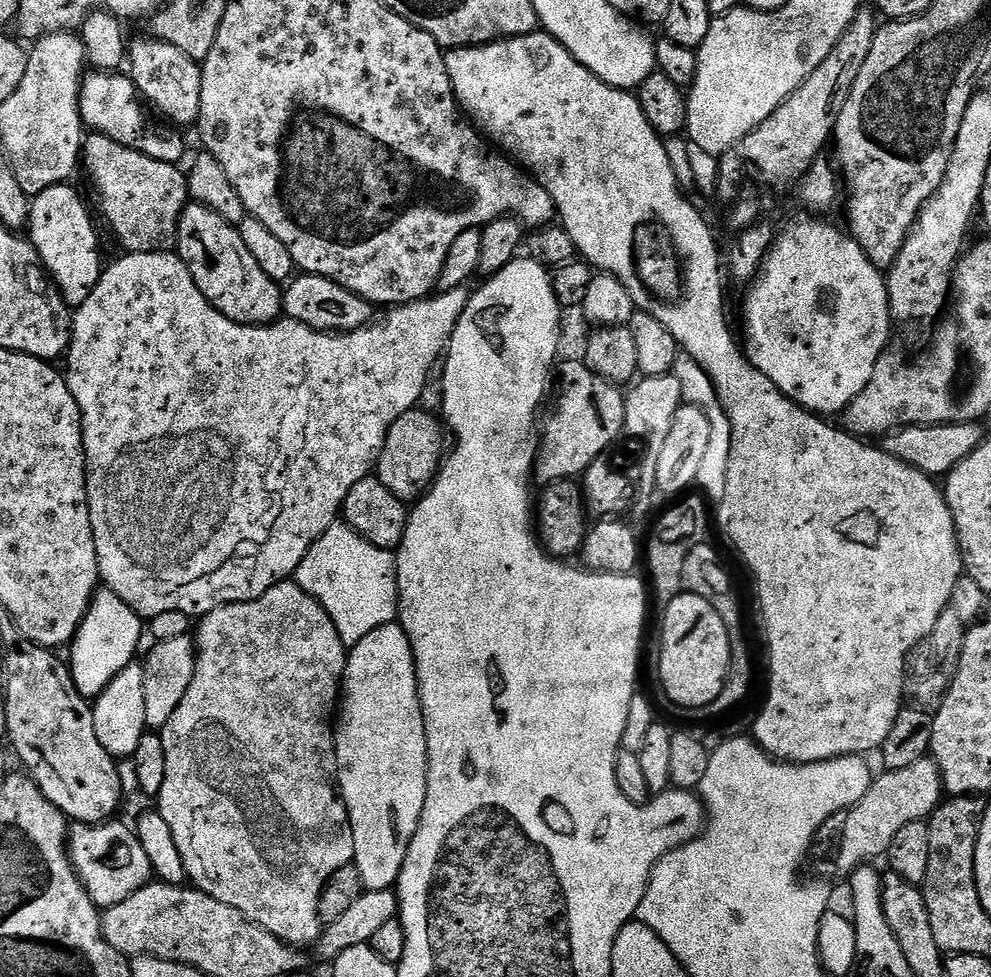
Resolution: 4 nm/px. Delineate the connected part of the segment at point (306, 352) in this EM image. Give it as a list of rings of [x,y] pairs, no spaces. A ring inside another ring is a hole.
[[[169,250],[169,251],[167,251],[167,252],[151,252],[151,253],[150,253],[150,254],[138,254],[138,253],[137,253],[137,252],[129,252],[129,253],[127,253],[127,254],[124,254],[124,255],[121,255],[121,257],[122,257],[122,258],[121,258],[121,260],[116,260],[116,261],[114,261],[114,262],[113,262],[113,264],[112,264],[112,265],[110,265],[110,266],[109,266],[109,268],[108,268],[108,269],[106,269],[106,270],[105,270],[105,272],[104,272],[104,273],[102,273],[102,274],[101,274],[101,276],[100,276],[100,281],[98,281],[98,282],[97,282],[97,284],[96,284],[96,281],[95,281],[95,283],[93,283],[93,284],[92,284],[92,285],[91,285],[91,288],[90,288],[90,291],[89,291],[89,293],[88,293],[88,297],[87,297],[87,298],[86,298],[86,302],[82,302],[82,306],[81,306],[81,307],[80,307],[80,308],[77,308],[77,309],[75,309],[75,312],[74,312],[74,315],[73,315],[73,316],[72,316],[72,317],[71,317],[71,320],[70,320],[70,327],[71,327],[71,329],[72,329],[72,342],[71,342],[71,344],[69,344],[69,345],[68,345],[68,351],[67,351],[67,353],[66,353],[66,361],[67,361],[67,360],[68,360],[68,372],[67,372],[67,371],[66,371],[66,379],[67,379],[67,382],[68,382],[68,389],[69,389],[69,390],[70,390],[70,394],[74,394],[74,398],[75,398],[75,399],[76,399],[76,401],[77,401],[77,402],[78,402],[78,410],[79,410],[79,411],[80,411],[80,413],[81,413],[81,414],[82,414],[82,438],[83,438],[83,439],[84,439],[84,469],[86,469],[86,470],[87,470],[87,472],[88,472],[88,505],[89,505],[89,506],[90,506],[90,526],[91,526],[91,527],[92,527],[92,529],[93,529],[93,530],[94,530],[94,546],[95,546],[95,547],[96,547],[96,553],[97,553],[97,554],[98,554],[98,566],[99,566],[99,567],[100,567],[100,578],[101,578],[101,581],[102,581],[102,584],[103,584],[103,587],[105,587],[105,588],[108,588],[108,589],[110,589],[110,590],[111,590],[111,592],[113,592],[113,593],[114,593],[114,594],[118,594],[118,598],[122,598],[122,602],[126,602],[126,606],[130,606],[130,610],[134,610],[134,611],[135,611],[135,612],[136,612],[136,613],[138,613],[138,614],[139,614],[139,616],[141,616],[141,617],[142,617],[142,618],[151,618],[151,617],[154,617],[154,616],[157,616],[157,615],[158,615],[158,614],[166,614],[166,613],[167,613],[167,612],[169,612],[169,611],[170,611],[170,610],[178,610],[178,611],[179,611],[179,612],[181,612],[181,613],[182,613],[182,614],[186,614],[186,615],[187,615],[187,616],[188,616],[188,617],[190,617],[190,618],[199,618],[199,617],[202,617],[202,616],[205,616],[205,614],[207,614],[207,612],[212,612],[212,611],[214,611],[214,610],[215,610],[215,608],[221,608],[221,607],[222,607],[222,606],[226,606],[226,605],[227,605],[227,604],[241,604],[241,603],[242,603],[242,602],[250,602],[250,601],[251,601],[251,600],[253,600],[253,599],[254,599],[254,598],[262,598],[262,594],[266,594],[266,590],[270,590],[270,589],[271,589],[271,588],[272,588],[272,587],[273,587],[273,586],[275,586],[275,584],[281,584],[281,582],[282,582],[282,581],[283,581],[283,580],[286,580],[286,579],[289,579],[289,577],[291,577],[291,576],[292,576],[292,575],[293,575],[293,573],[295,573],[295,570],[296,570],[296,568],[297,568],[297,567],[298,567],[298,565],[299,565],[299,564],[300,564],[300,563],[301,563],[301,562],[302,562],[302,558],[306,558],[306,550],[310,550],[310,546],[314,546],[314,542],[318,542],[318,538],[322,538],[322,534],[326,534],[326,530],[330,530],[330,526],[331,526],[331,525],[332,525],[332,524],[335,524],[335,523],[337,523],[337,520],[338,520],[338,517],[339,517],[339,516],[340,516],[340,515],[341,515],[341,512],[342,512],[342,509],[343,509],[343,506],[344,506],[344,503],[345,503],[345,502],[346,502],[346,494],[350,494],[350,490],[351,490],[351,489],[352,489],[352,488],[353,488],[353,486],[354,486],[354,485],[355,485],[355,484],[357,484],[357,483],[358,483],[358,482],[362,482],[362,478],[366,478],[366,477],[367,477],[367,476],[371,476],[371,475],[373,475],[373,472],[374,472],[374,469],[375,469],[375,467],[376,467],[376,463],[377,463],[377,462],[378,462],[378,458],[379,458],[379,457],[380,457],[380,455],[381,455],[381,454],[382,454],[382,446],[383,446],[383,445],[384,445],[384,443],[385,443],[385,442],[386,442],[386,434],[387,434],[387,433],[388,433],[388,431],[389,431],[389,430],[390,430],[390,426],[394,426],[394,422],[398,422],[398,418],[402,418],[402,414],[406,414],[406,413],[407,413],[407,412],[409,412],[409,411],[410,411],[410,409],[411,409],[411,408],[414,408],[414,407],[417,407],[417,405],[419,405],[419,404],[420,404],[420,403],[421,403],[421,401],[420,401],[420,399],[422,399],[422,398],[423,398],[423,396],[424,396],[424,387],[426,387],[426,386],[427,386],[427,384],[428,384],[428,375],[430,375],[430,374],[431,374],[431,372],[432,372],[432,367],[434,367],[434,366],[435,366],[435,364],[436,364],[436,367],[437,367],[437,364],[438,364],[438,361],[439,361],[439,360],[440,360],[440,359],[441,359],[441,357],[443,357],[443,356],[444,356],[444,355],[445,355],[445,352],[446,352],[446,349],[447,349],[447,346],[448,346],[448,340],[449,340],[449,339],[450,339],[450,338],[451,338],[451,337],[452,337],[452,335],[453,335],[453,334],[454,334],[454,330],[455,330],[455,329],[456,329],[456,323],[458,323],[458,322],[459,322],[459,318],[460,318],[460,315],[461,315],[461,314],[462,314],[462,313],[463,313],[463,311],[464,311],[464,310],[466,310],[466,306],[467,306],[467,304],[468,304],[468,300],[469,300],[469,297],[470,297],[470,292],[469,292],[469,289],[468,289],[468,288],[467,288],[467,287],[464,287],[464,286],[461,286],[461,287],[459,287],[459,288],[450,288],[450,289],[447,289],[447,290],[440,290],[440,291],[437,291],[437,292],[436,292],[436,293],[435,293],[435,294],[433,294],[433,295],[431,295],[431,296],[429,296],[429,297],[427,297],[427,298],[425,298],[425,299],[422,299],[422,300],[416,300],[416,301],[414,301],[414,302],[413,302],[413,303],[412,303],[412,304],[401,304],[401,305],[399,305],[399,306],[392,306],[392,307],[389,307],[389,308],[388,308],[388,309],[387,309],[387,311],[385,311],[385,312],[388,312],[388,313],[386,313],[386,314],[385,314],[385,316],[384,316],[384,317],[382,317],[382,318],[381,318],[381,320],[379,320],[379,318],[376,318],[376,319],[373,319],[373,320],[372,320],[372,321],[371,321],[371,322],[369,322],[369,323],[367,323],[367,324],[365,324],[365,325],[364,325],[364,327],[363,327],[363,328],[355,328],[355,330],[353,330],[353,332],[346,332],[346,333],[343,333],[343,334],[333,334],[333,333],[330,333],[330,332],[319,332],[319,331],[318,331],[318,330],[314,330],[314,329],[313,329],[313,328],[311,328],[311,327],[310,327],[310,326],[306,326],[306,325],[305,325],[305,324],[303,324],[303,323],[302,323],[302,322],[298,322],[298,321],[297,321],[297,320],[290,320],[290,319],[287,319],[287,318],[281,318],[281,319],[279,319],[279,320],[277,320],[277,321],[275,321],[275,322],[273,322],[273,323],[271,323],[271,324],[261,324],[261,325],[258,325],[258,324],[239,324],[239,323],[238,323],[238,322],[234,322],[234,321],[233,321],[233,320],[231,320],[231,319],[230,319],[230,318],[226,318],[226,317],[225,317],[225,316],[224,316],[224,315],[222,315],[222,313],[220,313],[220,312],[219,312],[219,311],[218,311],[218,310],[214,310],[214,306],[210,306],[210,302],[206,302],[206,298],[205,298],[205,297],[204,297],[204,295],[203,295],[203,294],[202,294],[202,290],[198,290],[198,286],[194,286],[194,278],[190,278],[190,270],[186,270],[186,266],[185,266],[185,265],[184,265],[184,263],[183,263],[183,262],[182,262],[182,261],[181,261],[181,260],[180,260],[180,258],[179,258],[179,255],[177,255],[177,253],[176,253],[176,252],[175,252],[175,251],[172,251],[172,250]],[[308,418],[310,418],[310,436],[314,436],[314,438],[318,438],[318,444],[316,444],[316,440],[314,440],[314,438],[310,438],[310,440],[302,440],[302,436],[308,436],[308,430],[306,430],[306,422],[308,422]],[[296,440],[298,440],[298,456],[302,456],[302,442],[310,442],[310,450],[312,450],[312,454],[314,454],[314,452],[316,452],[316,446],[318,446],[318,456],[320,456],[320,460],[322,460],[322,456],[324,456],[324,460],[326,460],[326,462],[324,462],[324,466],[326,466],[326,474],[324,474],[324,476],[320,476],[320,478],[322,478],[322,480],[320,480],[320,482],[322,482],[322,484],[320,484],[320,486],[318,486],[318,492],[316,492],[316,506],[314,506],[314,522],[312,522],[312,528],[308,528],[308,530],[296,530],[296,524],[294,524],[294,528],[274,528],[274,526],[276,526],[276,514],[278,514],[278,510],[274,510],[274,506],[278,506],[278,504],[276,504],[276,502],[278,502],[278,498],[282,498],[282,494],[284,494],[284,490],[286,490],[286,482],[288,482],[288,476],[290,476],[290,472],[292,472],[292,466],[296,466],[296,462],[294,462],[294,460],[296,460]],[[324,492],[326,492],[326,506],[318,506],[318,502],[322,502],[322,500],[324,500]]]

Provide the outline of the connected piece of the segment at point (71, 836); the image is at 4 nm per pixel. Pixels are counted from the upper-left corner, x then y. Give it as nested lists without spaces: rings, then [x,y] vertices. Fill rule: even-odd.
[[[73,823],[68,833],[68,858],[72,868],[96,907],[101,910],[118,906],[118,902],[126,902],[130,894],[138,894],[138,890],[154,880],[150,858],[146,858],[146,850],[142,850],[142,842],[135,831],[129,825],[127,828],[124,824],[116,823]]]

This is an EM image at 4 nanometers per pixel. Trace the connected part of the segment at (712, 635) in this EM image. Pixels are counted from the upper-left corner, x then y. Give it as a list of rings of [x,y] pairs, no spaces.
[[[681,591],[679,596],[667,601],[664,625],[660,628],[660,684],[664,692],[680,708],[700,708],[706,710],[722,694],[730,666],[730,638],[726,634],[726,622],[718,618],[718,610],[698,598],[698,594]]]

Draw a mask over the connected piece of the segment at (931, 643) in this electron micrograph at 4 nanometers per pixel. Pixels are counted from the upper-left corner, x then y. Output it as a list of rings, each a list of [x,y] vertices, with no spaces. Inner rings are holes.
[[[948,607],[942,610],[942,614],[938,614],[934,630],[930,630],[930,634],[926,634],[926,638],[922,638],[922,642],[915,644],[908,652],[904,662],[904,695],[915,707],[935,710],[944,701],[960,661],[965,631],[962,617]]]

